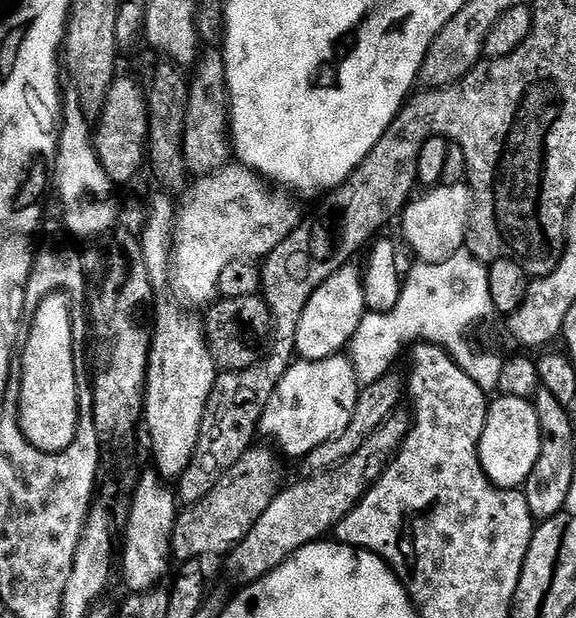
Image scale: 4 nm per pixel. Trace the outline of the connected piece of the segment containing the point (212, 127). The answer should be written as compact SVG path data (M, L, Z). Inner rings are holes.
M217 49L211 50L215 51L207 52L206 50L204 54L200 56L199 66L195 71L195 73L197 73L197 77L193 77L189 84L189 104L187 105L187 121L185 122L185 164L190 172L197 171L196 174L198 176L209 175L220 170L220 168L228 164L231 159L231 108L229 105L229 81L228 77L225 75L225 60L222 52Z

